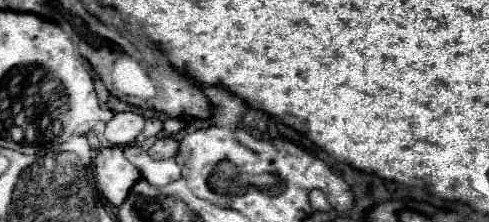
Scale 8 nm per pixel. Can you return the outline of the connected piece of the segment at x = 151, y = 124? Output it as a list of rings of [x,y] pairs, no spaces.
[[[154,116],[154,118],[148,118],[148,120],[146,120],[146,126],[144,126],[144,136],[158,136],[162,130],[164,130],[162,120],[160,120],[158,116]]]

